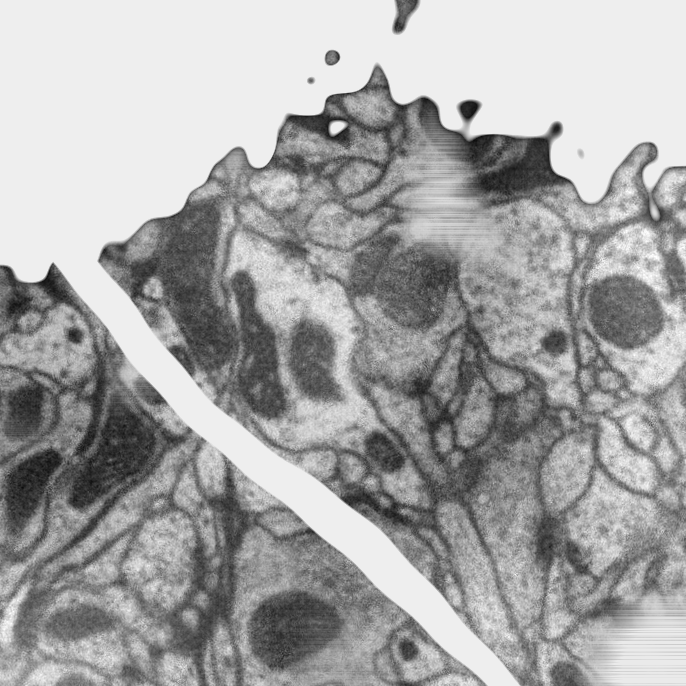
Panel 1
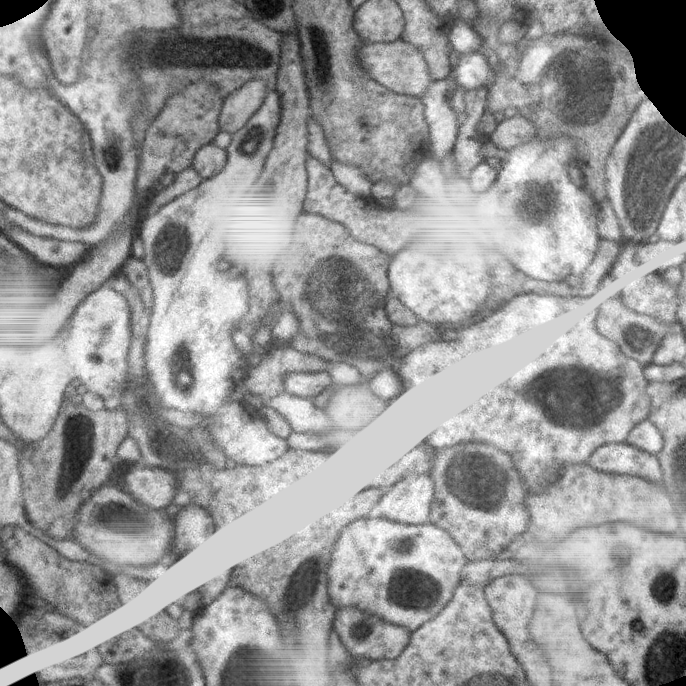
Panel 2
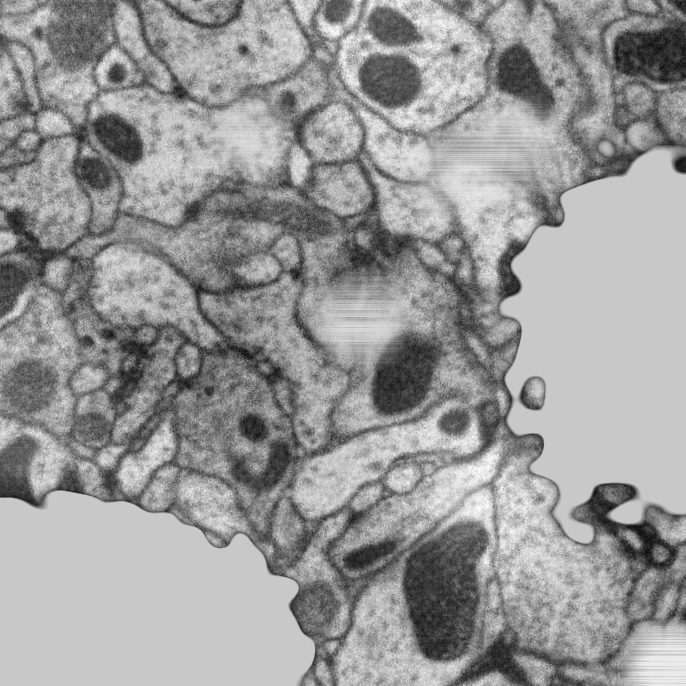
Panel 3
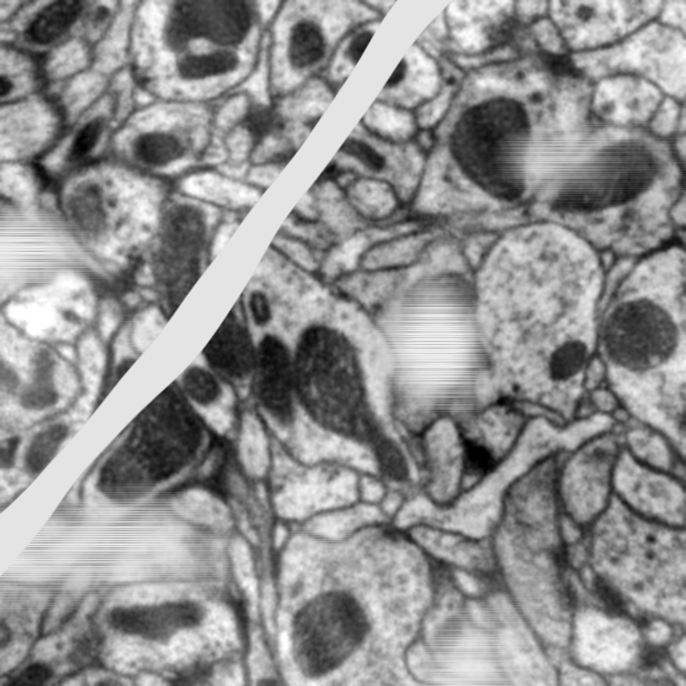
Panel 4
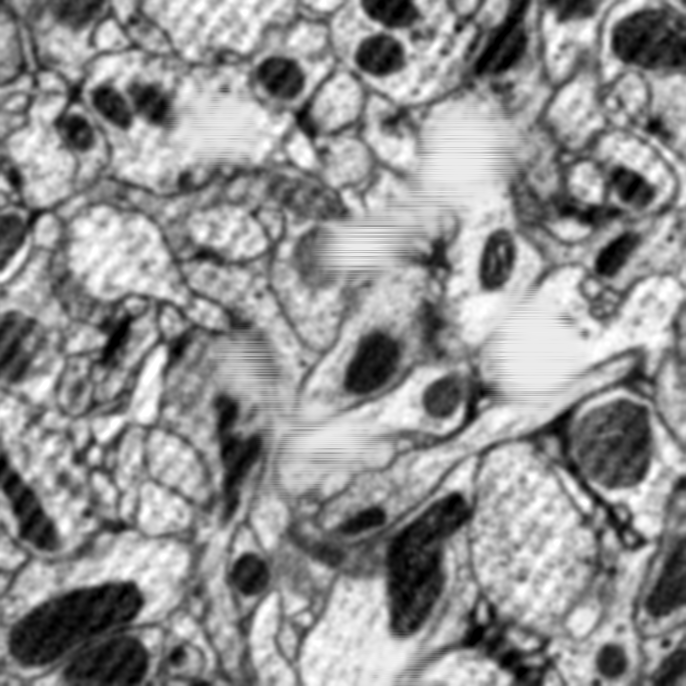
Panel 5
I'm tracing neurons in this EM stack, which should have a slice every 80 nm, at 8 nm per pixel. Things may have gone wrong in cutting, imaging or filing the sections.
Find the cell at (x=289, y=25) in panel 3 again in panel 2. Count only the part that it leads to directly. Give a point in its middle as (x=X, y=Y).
(x=581, y=495)

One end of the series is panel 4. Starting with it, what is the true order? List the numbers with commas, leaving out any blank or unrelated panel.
4, 1, 2, 5, 3

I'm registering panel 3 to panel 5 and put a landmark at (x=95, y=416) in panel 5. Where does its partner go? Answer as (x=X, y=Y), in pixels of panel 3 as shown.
(x=114, y=451)

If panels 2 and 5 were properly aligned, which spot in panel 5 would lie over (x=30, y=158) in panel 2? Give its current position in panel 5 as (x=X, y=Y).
(x=533, y=532)

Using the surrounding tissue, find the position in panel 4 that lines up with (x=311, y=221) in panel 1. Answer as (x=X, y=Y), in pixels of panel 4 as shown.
(x=331, y=243)

